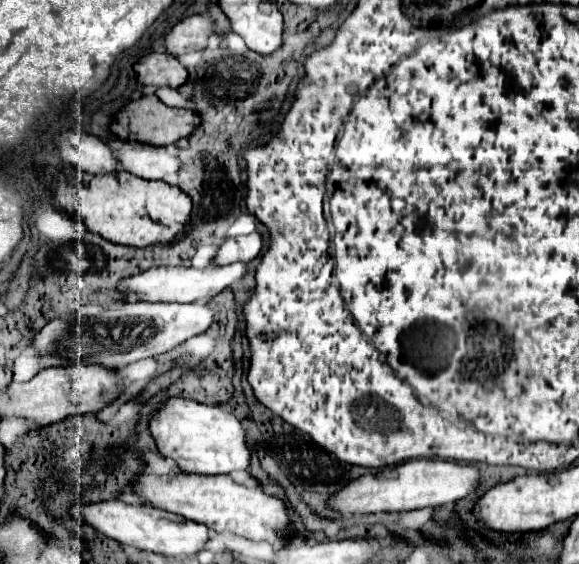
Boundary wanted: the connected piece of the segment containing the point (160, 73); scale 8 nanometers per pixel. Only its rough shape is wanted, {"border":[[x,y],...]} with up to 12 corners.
{"border":[[168,53],[136,63],[142,85],[180,87],[188,69]]}

